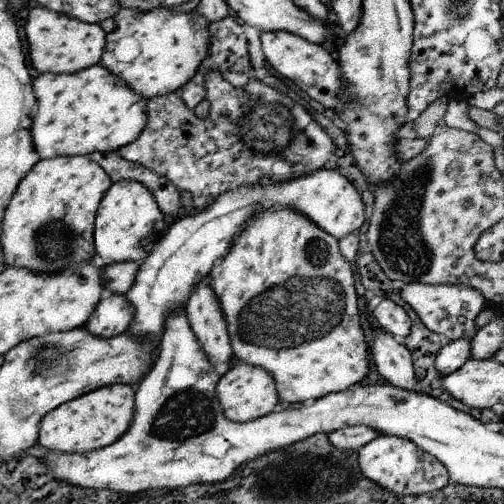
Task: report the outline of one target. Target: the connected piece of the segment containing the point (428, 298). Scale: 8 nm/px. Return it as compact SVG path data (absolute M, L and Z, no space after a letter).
M403 284L399 290L403 306L409 306L421 324L427 326L433 334L443 334L449 342L455 340L471 340L477 332L475 316L489 302L481 296L481 292L465 288L465 286L429 286L429 284Z

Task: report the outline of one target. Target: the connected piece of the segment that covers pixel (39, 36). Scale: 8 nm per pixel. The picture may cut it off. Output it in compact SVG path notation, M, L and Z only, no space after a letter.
M31 4L23 14L23 38L27 40L27 58L31 68L39 74L75 74L85 68L93 68L101 62L105 52L107 36L97 24L87 24L65 14L57 14L45 6Z

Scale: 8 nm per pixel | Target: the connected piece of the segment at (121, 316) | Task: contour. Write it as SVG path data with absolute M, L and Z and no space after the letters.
M105 294L93 316L87 320L87 324L83 328L87 328L93 336L99 338L113 338L113 336L121 336L129 330L131 322L133 322L133 306L129 304L129 300L121 294Z

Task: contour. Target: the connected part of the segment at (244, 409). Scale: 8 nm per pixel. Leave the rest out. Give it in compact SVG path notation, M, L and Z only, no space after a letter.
M233 362L229 372L225 372L221 376L221 380L217 382L215 394L221 402L221 408L225 412L225 418L229 418L231 422L239 422L239 424L247 424L253 418L261 418L271 414L271 410L275 410L277 404L277 386L273 380L273 374L269 374L265 368L259 366L251 366L251 364L241 364L241 362Z

